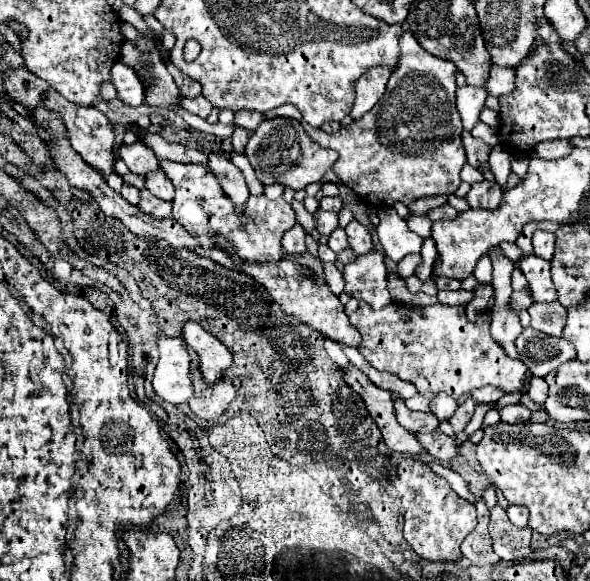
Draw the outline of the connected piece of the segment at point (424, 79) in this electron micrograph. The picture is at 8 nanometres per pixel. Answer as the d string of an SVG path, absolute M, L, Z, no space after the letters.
M404 30L400 36L400 56L398 64L392 70L392 76L388 80L386 92L380 98L380 102L366 112L360 120L354 120L350 126L342 126L334 134L326 134L320 128L312 128L302 120L302 114L296 106L284 104L270 112L266 112L266 118L272 116L288 116L300 120L304 130L310 134L314 142L318 142L324 148L334 148L340 158L338 164L332 168L338 176L340 184L354 190L362 200L366 200L372 206L392 206L396 200L410 204L416 198L422 196L446 196L454 194L460 186L460 170L464 166L466 154L462 146L462 120L456 110L456 66L454 62L432 58L418 42L412 38L410 30Z

